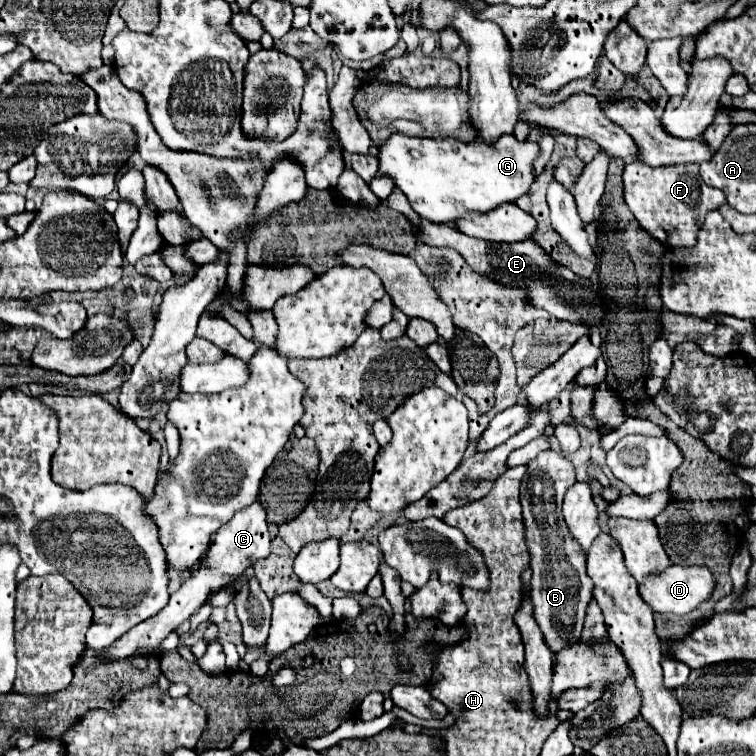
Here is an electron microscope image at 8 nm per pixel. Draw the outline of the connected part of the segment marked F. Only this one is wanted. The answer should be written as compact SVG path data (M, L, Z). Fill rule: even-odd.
M640 161L626 163L624 173L624 199L634 213L640 227L658 239L666 247L694 247L696 235L704 223L708 211L720 209L726 203L726 195L720 189L702 183L698 165L668 165L668 167L646 167Z

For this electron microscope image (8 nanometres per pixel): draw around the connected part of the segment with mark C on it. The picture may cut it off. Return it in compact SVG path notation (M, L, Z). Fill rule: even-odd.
M254 501L244 511L238 511L230 519L230 523L226 523L224 527L218 529L218 533L214 535L214 541L206 553L206 559L200 563L200 569L194 571L192 577L176 593L170 595L168 605L154 617L138 623L134 629L130 629L122 639L118 639L110 647L110 651L108 651L110 659L116 659L116 661L126 659L134 651L156 653L160 643L166 639L166 635L176 631L186 619L190 619L190 615L194 615L208 601L208 595L212 591L220 591L222 587L230 585L234 579L238 579L250 565L254 565L260 559L266 559L266 555L270 555L270 549L272 549L272 539L268 533L266 511L262 509L260 501Z

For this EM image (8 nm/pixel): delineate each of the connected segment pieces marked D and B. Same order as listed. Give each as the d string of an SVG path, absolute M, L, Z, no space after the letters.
M666 567L666 571L658 571L658 575L648 575L640 583L640 595L656 613L676 613L686 615L696 609L702 601L706 601L714 591L714 577L706 567Z
M542 451L526 465L526 475L522 477L520 487L520 503L522 503L522 515L526 523L526 545L530 547L530 567L532 567L532 605L534 605L534 617L546 637L548 647L552 653L558 653L560 649L568 647L570 643L576 643L582 633L586 607L592 599L592 579L586 575L586 555L578 551L578 543L572 539L564 519L562 519L562 499L568 487L576 483L574 465L568 457L556 451Z

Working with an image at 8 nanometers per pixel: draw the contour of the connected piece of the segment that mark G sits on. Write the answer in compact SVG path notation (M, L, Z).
M394 133L378 145L380 167L374 177L390 177L394 181L394 187L406 195L410 207L424 219L434 223L452 223L470 211L488 213L502 203L514 203L518 197L526 195L534 181L530 163L536 157L538 145L530 141L518 141L514 135L504 135L494 145L486 145L480 139L462 143L456 139L420 139Z

